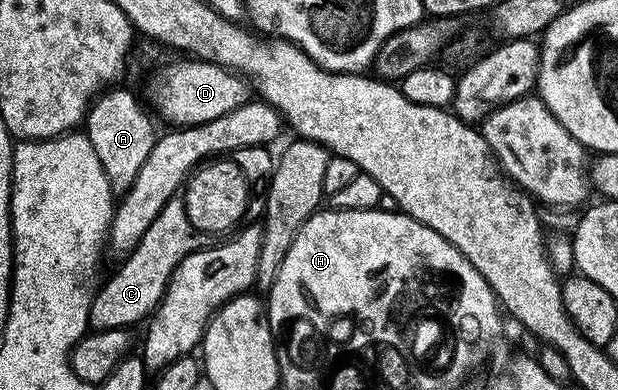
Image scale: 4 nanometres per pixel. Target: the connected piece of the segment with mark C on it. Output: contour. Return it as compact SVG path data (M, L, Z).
M176 193L170 197L134 250L126 256L126 262L98 292L94 292L89 304L89 329L92 332L129 329L141 319L146 320L159 306L169 280L182 259L209 247L210 243L208 234L197 230L189 222L183 195Z

